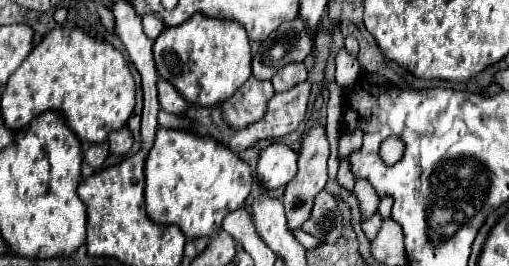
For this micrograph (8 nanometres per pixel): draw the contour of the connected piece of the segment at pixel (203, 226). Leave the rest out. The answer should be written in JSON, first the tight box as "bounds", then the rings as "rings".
{"bounds":[144,127,252,239],"rings":[[[158,127],[144,175],[148,217],[160,225],[178,225],[186,239],[214,235],[222,227],[222,219],[242,207],[252,189],[248,163],[214,137],[198,137],[180,129]]]}

